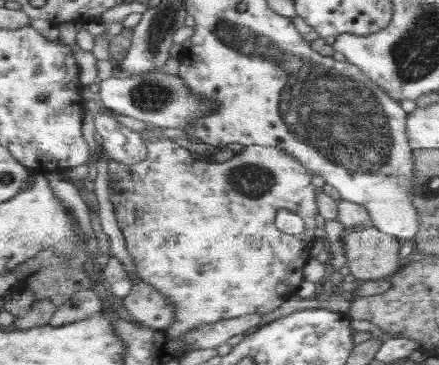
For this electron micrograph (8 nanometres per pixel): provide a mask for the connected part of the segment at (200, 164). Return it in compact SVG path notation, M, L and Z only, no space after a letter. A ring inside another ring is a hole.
M151 139L145 141L147 145L147 157L132 165L122 165L114 161L108 161L108 192L109 199L113 204L118 226L124 236L126 249L132 255L137 275L144 282L160 290L164 296L168 296L174 304L174 323L168 327L167 335L169 339L180 339L186 331L196 329L200 325L212 325L218 321L236 318L241 315L251 313L270 313L278 309L284 301L295 295L300 284L291 285L287 281L294 271L303 271L304 266L310 257L313 256L319 242L314 236L317 230L315 217L319 214L316 204L316 189L312 184L313 173L308 171L304 165L300 164L292 155L278 147L268 147L260 145L246 146L245 149L232 159L217 162L208 157L192 155L188 149L184 149L171 139ZM280 209L292 211L302 217L305 230L297 236L286 235L276 228L275 216Z

